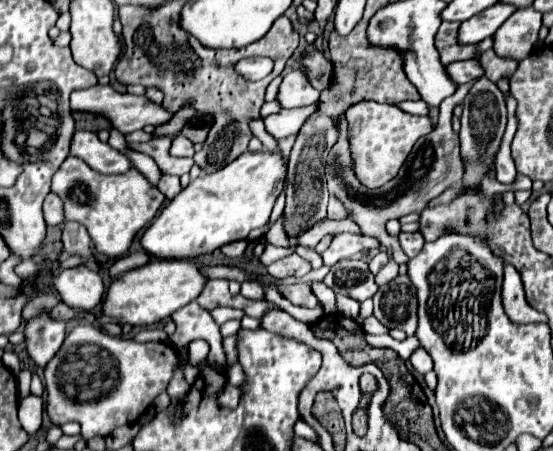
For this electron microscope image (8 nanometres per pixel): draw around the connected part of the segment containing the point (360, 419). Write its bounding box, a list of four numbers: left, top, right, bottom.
[352,408,368,434]

